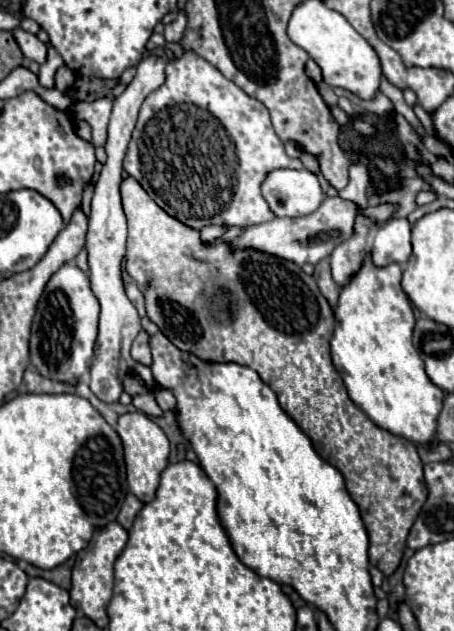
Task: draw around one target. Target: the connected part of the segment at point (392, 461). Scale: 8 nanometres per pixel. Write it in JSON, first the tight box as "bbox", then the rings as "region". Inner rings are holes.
{"bbox":[120,177,428,561],"region":[[[134,177],[122,179],[120,197],[124,215],[128,219],[128,243],[124,255],[126,271],[144,289],[148,317],[180,351],[192,353],[202,361],[238,363],[254,369],[260,379],[276,391],[280,407],[310,437],[314,449],[318,445],[318,455],[342,473],[346,489],[352,501],[358,505],[370,537],[370,561],[400,561],[406,547],[408,531],[428,497],[428,487],[422,475],[422,461],[410,441],[374,425],[348,397],[346,387],[332,365],[328,349],[328,339],[334,331],[334,313],[324,295],[318,291],[314,279],[306,275],[304,283],[304,271],[296,263],[276,259],[274,255],[264,255],[260,251],[240,251],[240,255],[232,255],[228,251],[228,243],[206,247],[200,241],[196,229],[184,227],[184,223],[164,213]],[[220,277],[234,283],[238,299],[242,303],[236,313],[236,319],[232,319],[230,325],[214,321],[198,305],[204,283],[208,279]]]}

